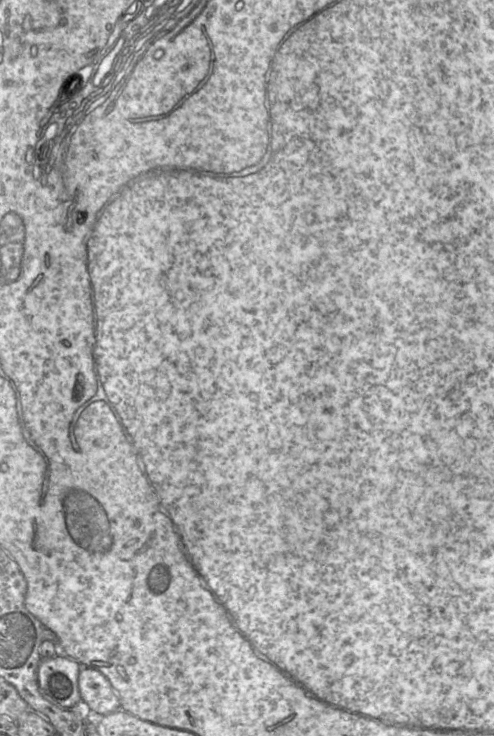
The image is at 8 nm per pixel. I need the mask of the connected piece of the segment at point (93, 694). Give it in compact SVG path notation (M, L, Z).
M81 665L78 686L82 701L100 714L106 715L120 708L120 698L106 676L94 668Z

